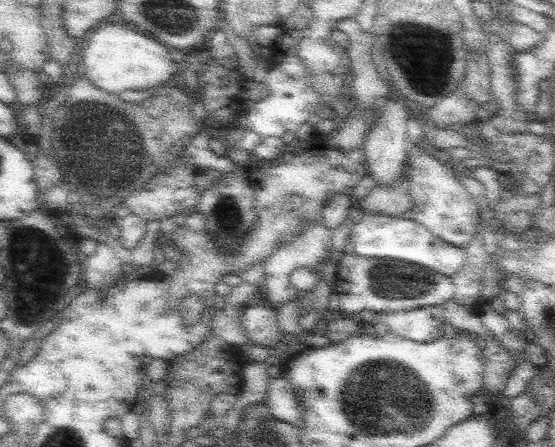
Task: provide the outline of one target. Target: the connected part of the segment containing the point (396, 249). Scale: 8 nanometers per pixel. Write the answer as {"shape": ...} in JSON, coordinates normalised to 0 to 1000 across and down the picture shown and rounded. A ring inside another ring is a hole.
{"shape":[[[654,477],[652,492],[634,508],[631,523],[632,539],[640,548],[634,557],[636,566],[652,575],[701,575],[712,582],[732,582],[811,620],[825,611],[838,591],[841,577],[838,555],[786,530],[746,490]]]}

